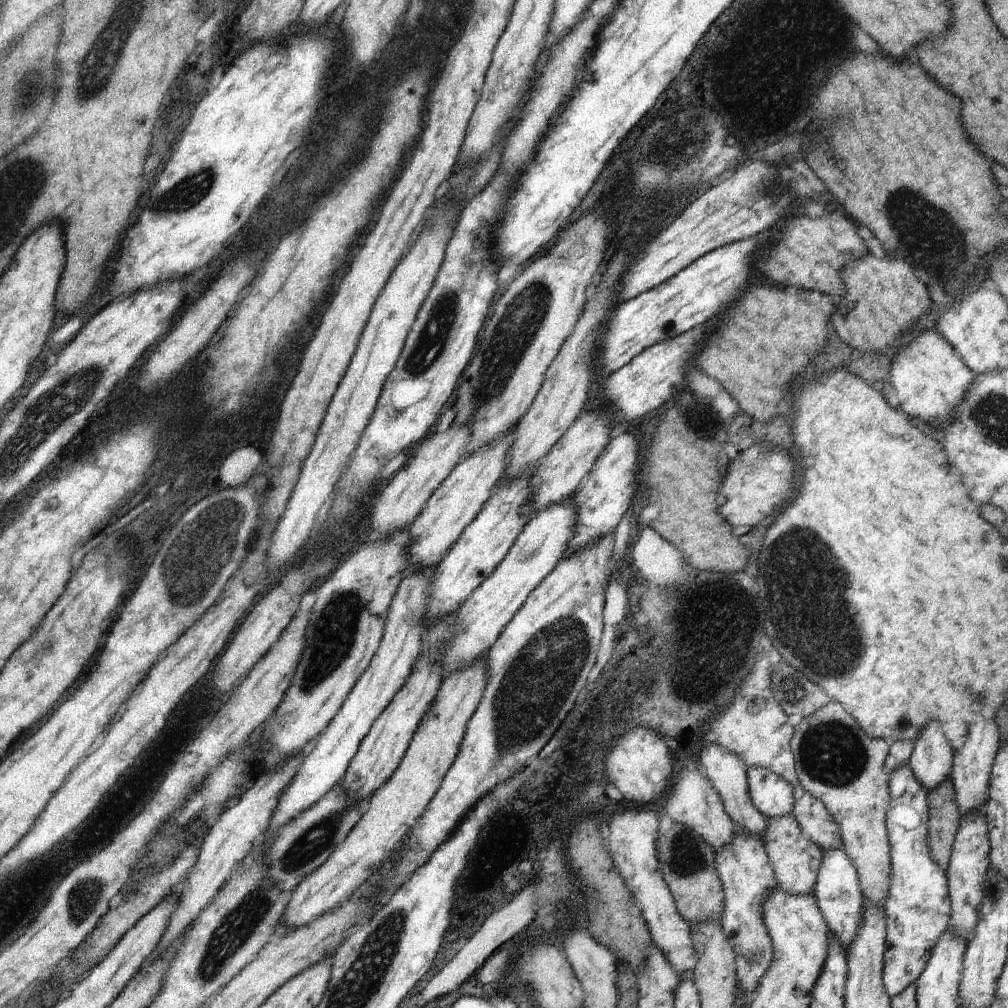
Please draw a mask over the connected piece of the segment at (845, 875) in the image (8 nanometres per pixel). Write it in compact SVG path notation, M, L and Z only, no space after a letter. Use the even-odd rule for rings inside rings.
M840 849L820 850L820 866L816 873L816 882L812 887L812 896L816 899L823 922L833 937L844 947L856 936L861 918L863 898L855 868L849 858Z

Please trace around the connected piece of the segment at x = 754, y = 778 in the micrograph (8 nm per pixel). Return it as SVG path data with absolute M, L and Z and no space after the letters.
M746 768L750 802L764 818L791 815L793 794L783 778L766 768Z

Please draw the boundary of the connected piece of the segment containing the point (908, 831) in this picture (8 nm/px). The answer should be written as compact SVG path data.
M908 765L895 768L888 776L889 805L884 824L890 868L887 897L882 905L886 936L881 979L884 992L891 998L921 975L931 948L948 928L950 901L944 872L930 858L926 845L927 791L915 780Z

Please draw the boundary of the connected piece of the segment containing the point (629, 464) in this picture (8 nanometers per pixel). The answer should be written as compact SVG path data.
M633 434L618 435L610 440L602 456L595 462L594 469L586 476L575 494L579 520L577 520L577 534L575 538L571 538L566 558L579 550L585 550L587 546L601 540L603 536L615 532L615 528L619 526L619 522L623 520L625 512L631 508L633 502L635 480L639 472L639 456L641 456L641 442L637 452L637 438Z

